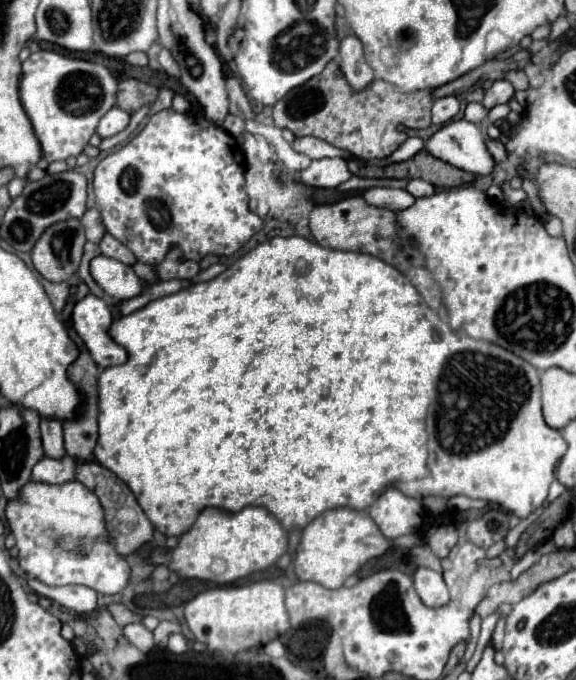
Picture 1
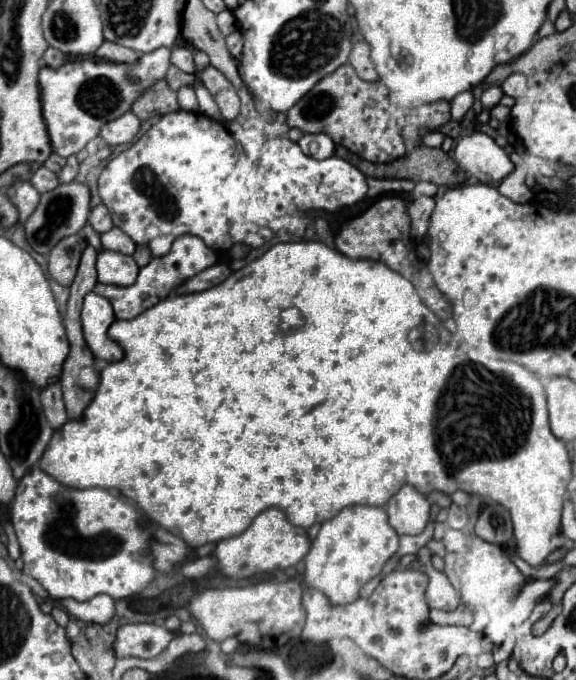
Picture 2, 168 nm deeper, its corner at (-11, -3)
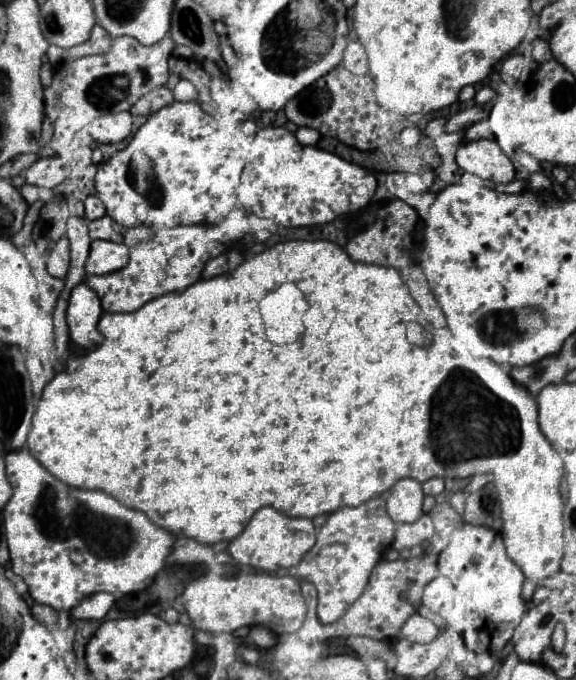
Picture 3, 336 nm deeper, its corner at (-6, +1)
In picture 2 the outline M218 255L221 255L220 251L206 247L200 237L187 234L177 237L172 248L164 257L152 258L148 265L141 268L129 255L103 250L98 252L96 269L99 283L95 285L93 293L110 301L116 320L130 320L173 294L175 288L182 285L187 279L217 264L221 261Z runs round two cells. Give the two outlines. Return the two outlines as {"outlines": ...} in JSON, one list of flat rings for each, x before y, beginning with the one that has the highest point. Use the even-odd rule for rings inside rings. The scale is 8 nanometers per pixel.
{"outlines":[[[181,235,170,248,170,251,164,257,152,258,148,265,139,268,136,283,130,287,118,287,117,285,105,285,98,283,93,289,93,293,101,295,112,304,116,320,130,320,146,309,150,309,165,297,173,294,176,287,182,285,187,279,191,279,197,273,201,273,204,269,212,267,221,261,220,251,209,249,204,241,195,235]],[[103,250,98,252,96,269,99,283,130,287,136,283,139,265,129,255]]]}

